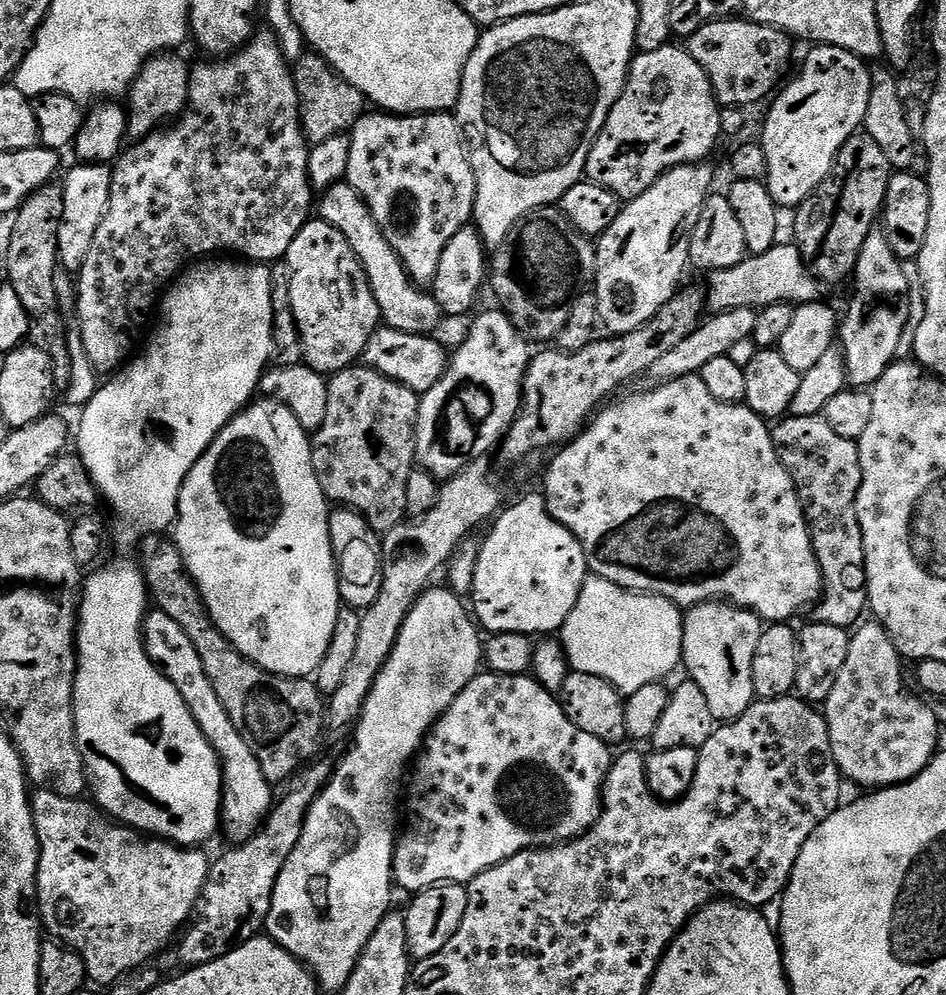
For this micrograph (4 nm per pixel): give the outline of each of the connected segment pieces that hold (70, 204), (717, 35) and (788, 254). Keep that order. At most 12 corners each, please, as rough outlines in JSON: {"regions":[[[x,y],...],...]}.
{"regions":[[[75,165],[62,180],[59,267],[76,274],[110,206],[112,168]],[[747,18],[687,37],[716,103],[747,109],[781,87],[793,37]],[[795,243],[707,277],[713,313],[815,304],[822,285]]]}

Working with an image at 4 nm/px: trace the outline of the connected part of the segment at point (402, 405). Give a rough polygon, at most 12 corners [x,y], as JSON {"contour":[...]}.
{"contour":[[367,366],[328,380],[310,436],[329,501],[377,534],[409,515],[420,396]]}

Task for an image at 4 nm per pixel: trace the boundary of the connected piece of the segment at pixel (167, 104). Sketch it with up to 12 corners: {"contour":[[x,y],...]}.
{"contour":[[153,56],[127,94],[134,142],[187,109],[191,65]]}

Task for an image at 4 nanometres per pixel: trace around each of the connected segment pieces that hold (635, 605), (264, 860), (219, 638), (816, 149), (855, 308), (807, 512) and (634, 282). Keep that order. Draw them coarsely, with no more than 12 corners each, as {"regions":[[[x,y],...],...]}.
{"regions":[[[589,575],[531,671],[621,694],[682,664],[684,618],[661,596]],[[319,760],[259,832],[211,861],[181,969],[265,931],[278,874],[328,785]],[[139,545],[151,603],[194,642],[269,784],[326,732],[315,679],[275,676],[216,629],[178,546]],[[811,50],[771,101],[762,147],[776,205],[799,208],[861,131],[863,57]],[[883,227],[862,242],[838,324],[848,384],[897,359],[912,296]],[[823,415],[772,428],[824,575],[815,623],[868,608],[858,443]],[[679,164],[595,241],[601,325],[621,336],[681,287],[712,184]]]}

